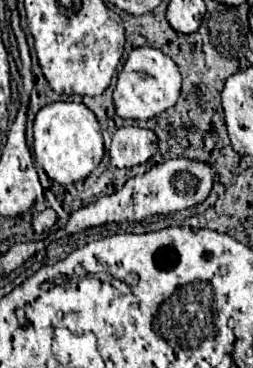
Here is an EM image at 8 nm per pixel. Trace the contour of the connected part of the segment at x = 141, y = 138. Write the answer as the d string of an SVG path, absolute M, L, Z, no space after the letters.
M138 125L120 127L112 135L110 159L118 169L130 169L146 163L156 153L158 137L154 131Z

